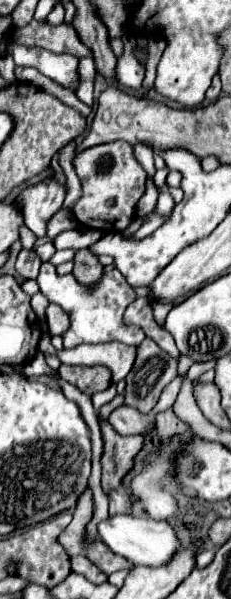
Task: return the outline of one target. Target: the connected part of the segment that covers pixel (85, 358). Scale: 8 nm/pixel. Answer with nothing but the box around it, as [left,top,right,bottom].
[38,325,136,383]

